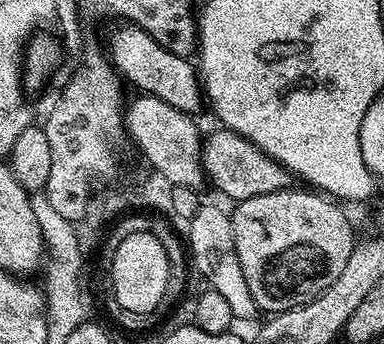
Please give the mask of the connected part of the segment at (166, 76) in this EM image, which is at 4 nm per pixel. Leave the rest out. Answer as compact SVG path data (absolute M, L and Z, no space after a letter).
M130 23L120 26L120 29L112 31L105 53L124 82L132 81L140 94L161 99L161 103L169 103L169 107L177 107L177 111L188 115L195 115L199 108L204 108L205 98L199 74L188 58L170 53L141 27Z

